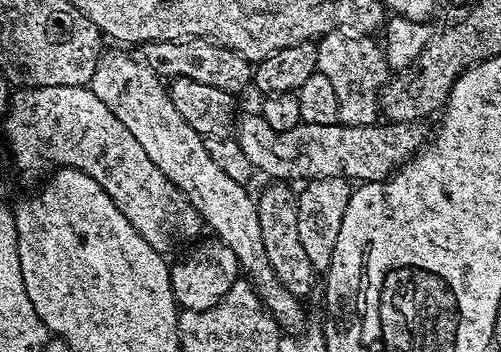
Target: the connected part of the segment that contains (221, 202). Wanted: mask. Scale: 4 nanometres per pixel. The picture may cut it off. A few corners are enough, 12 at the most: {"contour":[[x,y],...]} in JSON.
{"contour":[[105,49],[94,96],[234,252],[288,332],[304,318],[230,180],[147,62]]}

